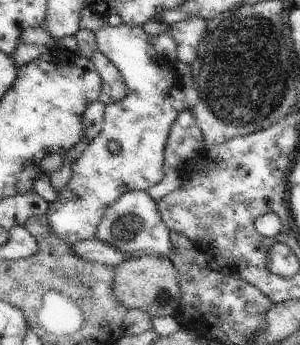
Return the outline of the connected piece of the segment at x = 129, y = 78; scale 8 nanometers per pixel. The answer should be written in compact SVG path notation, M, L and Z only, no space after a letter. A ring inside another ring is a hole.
M124 22L115 27L104 26L95 33L95 37L98 50L120 70L128 88L128 95L122 101L106 106L102 131L98 137L91 141L80 159L74 163L72 177L65 188L58 192L58 200L49 203L49 208L45 213L49 227L57 235L58 241L64 241L67 244L94 238L102 214L112 202L122 197L127 191L147 191L162 181L166 171L164 169L163 149L167 144L170 128L179 113L190 108L184 86L174 76L172 60L148 43L142 26ZM110 141L116 141L120 145L118 153L110 153L110 149L108 149Z

